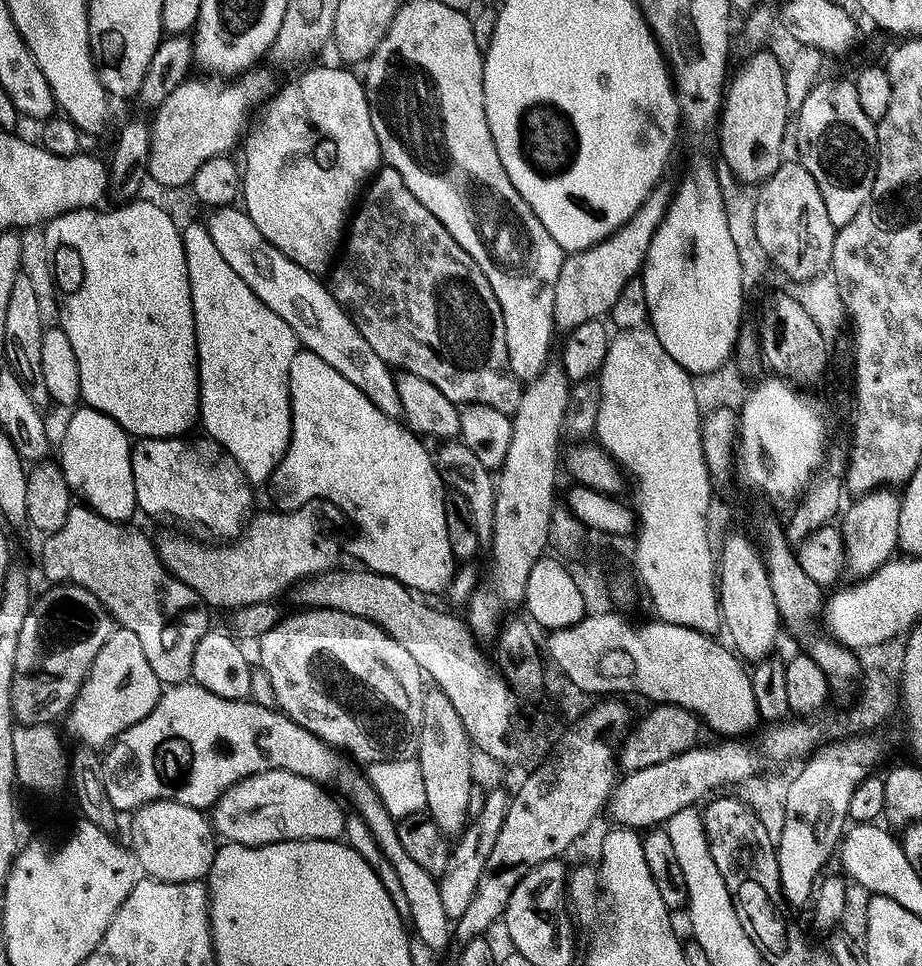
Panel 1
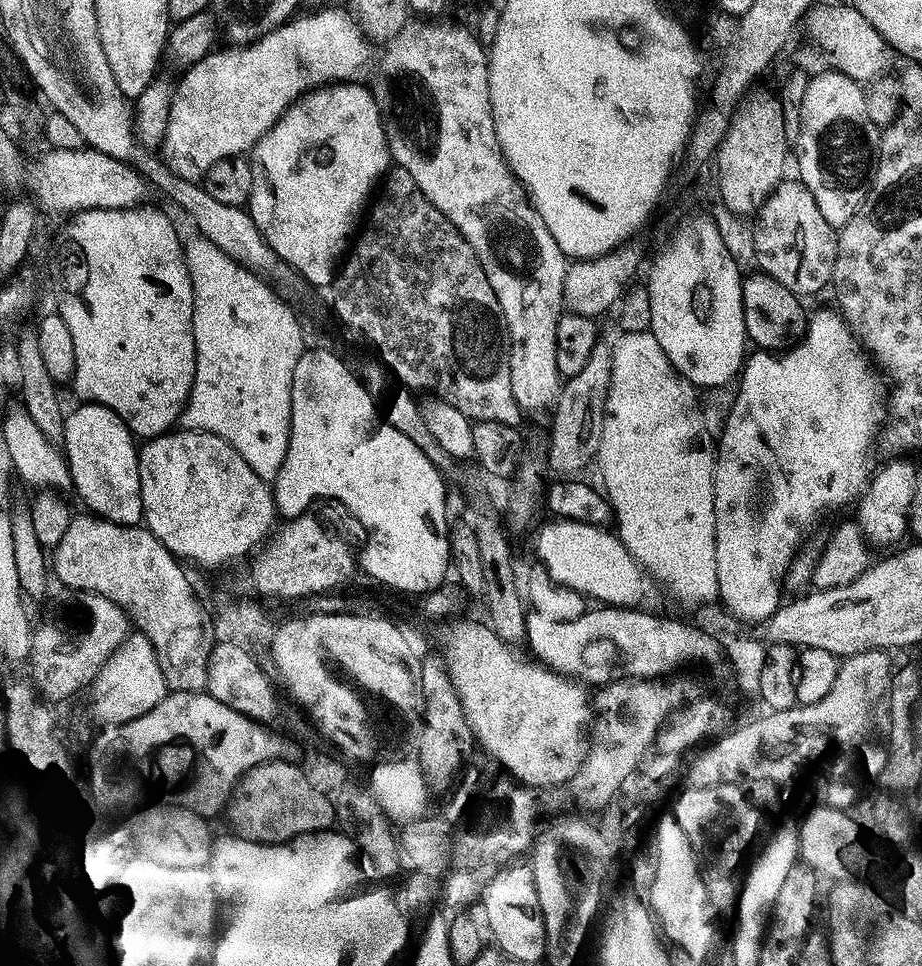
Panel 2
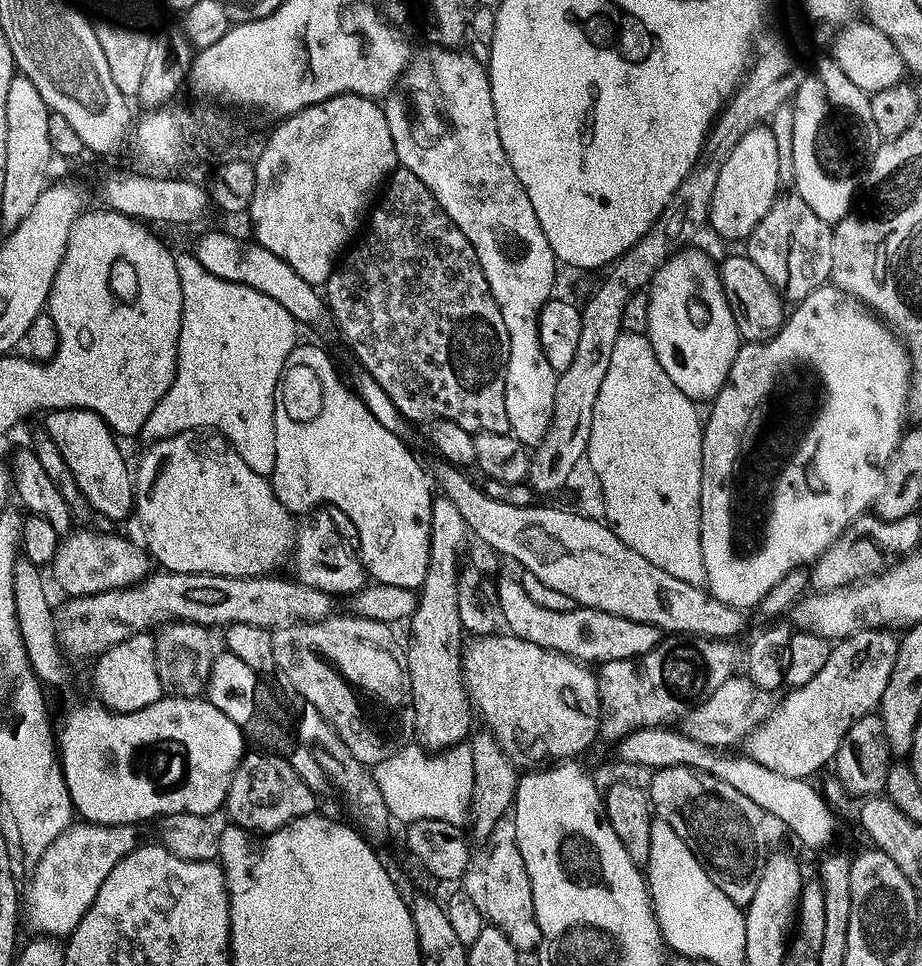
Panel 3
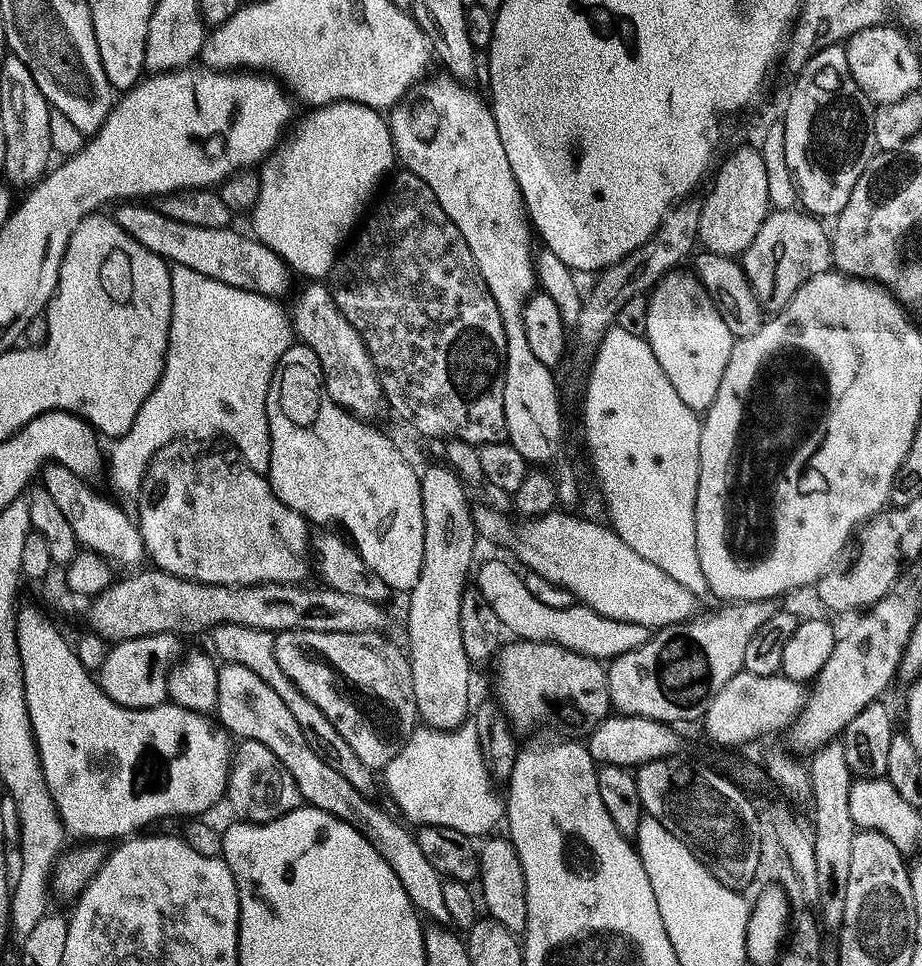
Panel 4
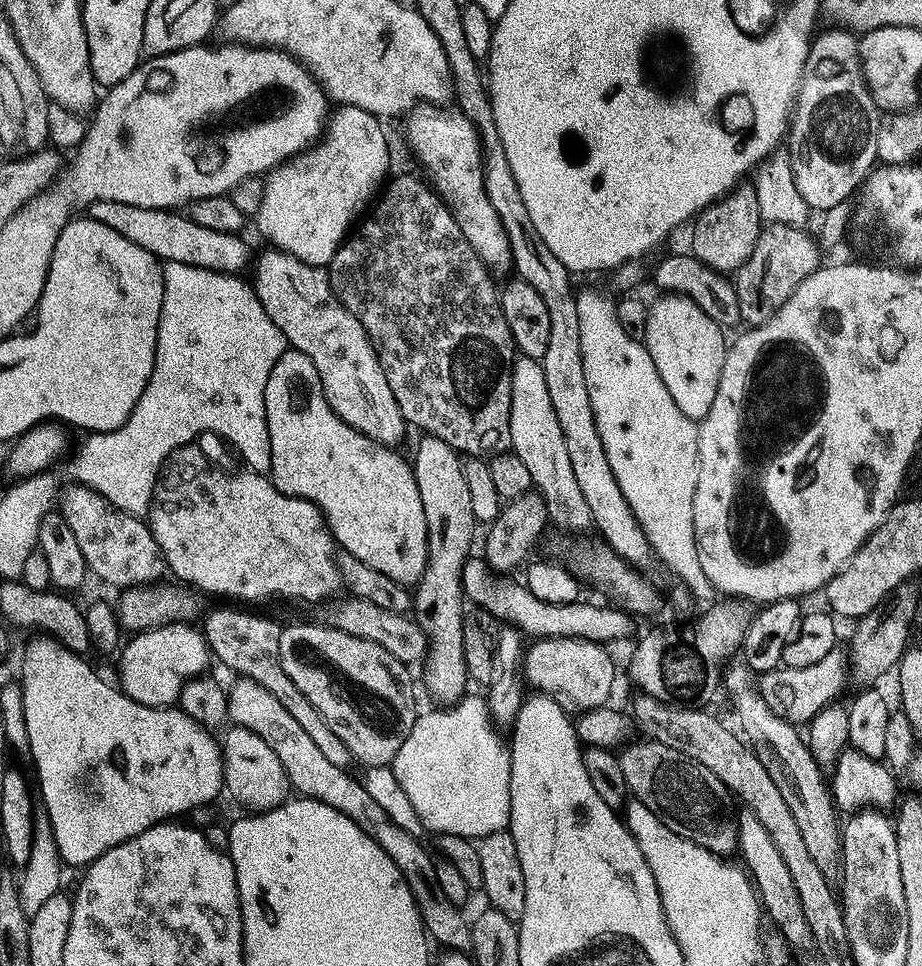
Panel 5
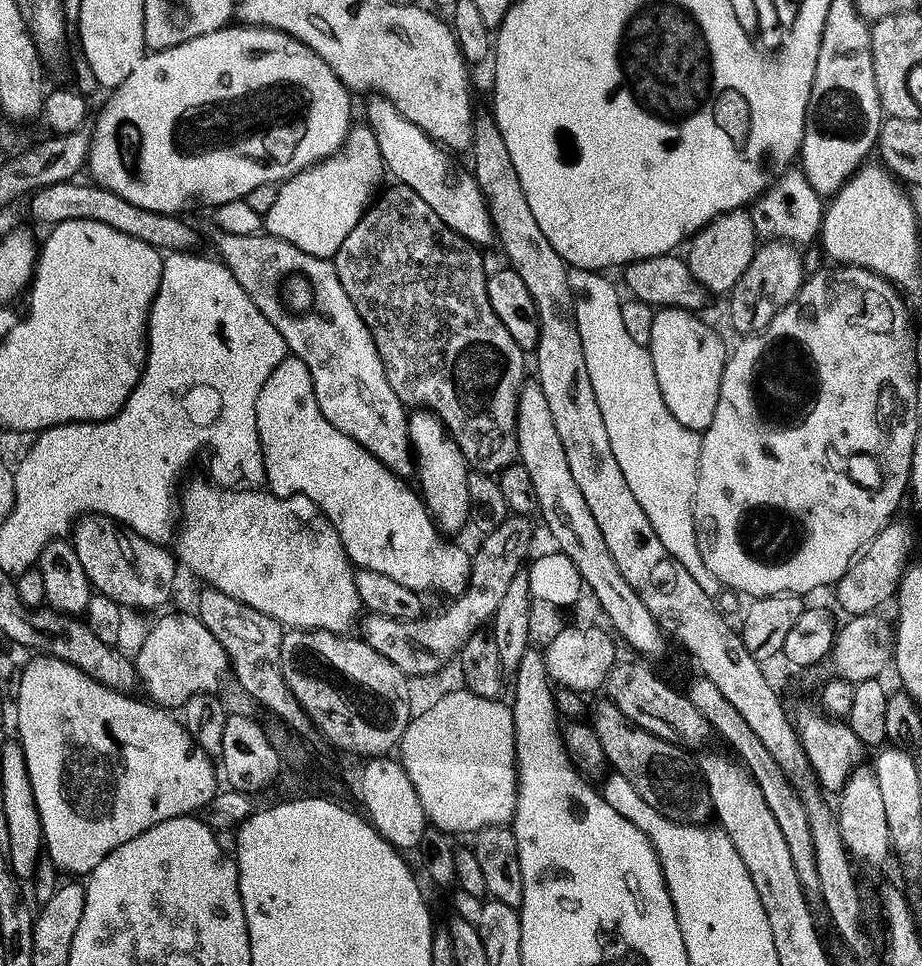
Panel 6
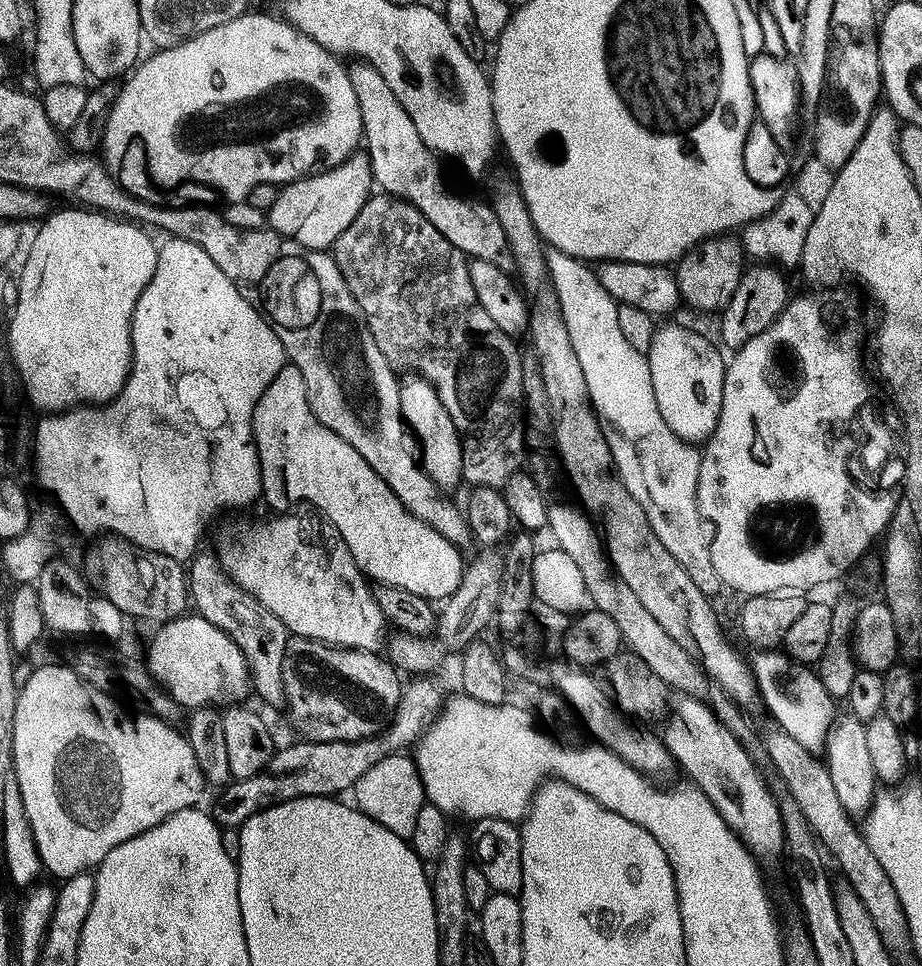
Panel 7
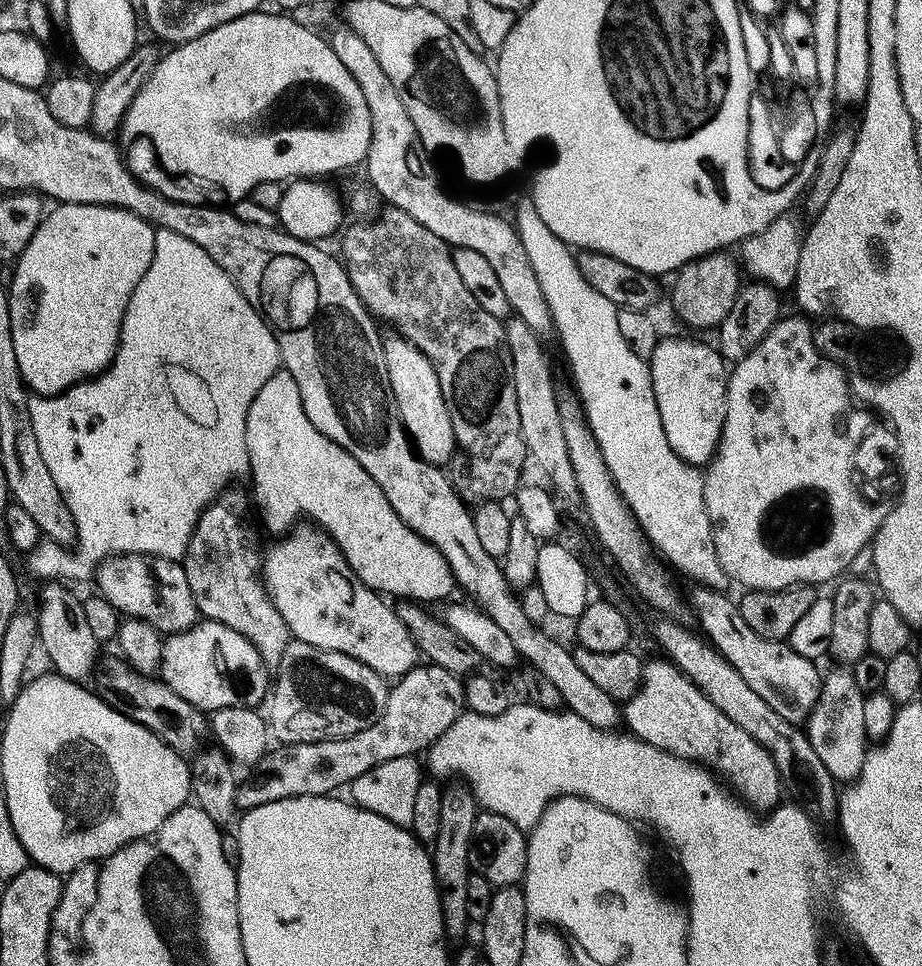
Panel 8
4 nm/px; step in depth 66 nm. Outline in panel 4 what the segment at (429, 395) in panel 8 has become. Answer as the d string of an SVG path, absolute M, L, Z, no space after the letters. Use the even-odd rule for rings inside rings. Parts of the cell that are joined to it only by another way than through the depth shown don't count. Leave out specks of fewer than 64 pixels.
M429 463L419 473L422 490L422 518L424 519L424 549L422 550L422 570L418 582L414 582L408 600L408 648L406 644L406 663L412 671L416 715L427 727L453 730L465 723L470 716L468 699L472 696L473 665L468 663L466 650L462 647L462 594L469 587L470 573L473 571L472 559L476 556L478 535L472 517L473 505L468 505L466 485L447 463Z

